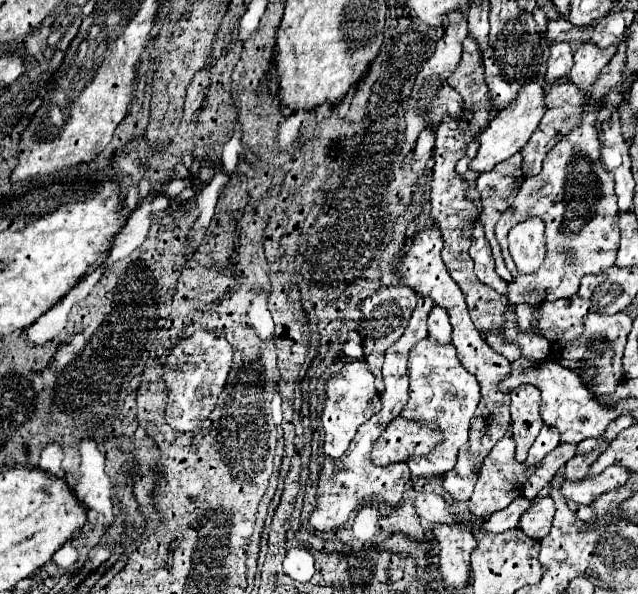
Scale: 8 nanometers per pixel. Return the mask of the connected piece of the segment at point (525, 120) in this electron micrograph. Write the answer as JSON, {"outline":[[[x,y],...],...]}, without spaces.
{"outline":[[[526,83],[526,87],[522,87],[522,91],[518,93],[518,97],[514,99],[514,103],[508,103],[488,125],[488,129],[482,133],[482,145],[478,149],[476,159],[470,163],[472,171],[478,173],[486,173],[492,171],[500,161],[512,157],[514,153],[518,153],[526,141],[530,141],[532,133],[536,131],[540,119],[544,117],[546,103],[544,103],[544,91],[540,83]]]}

